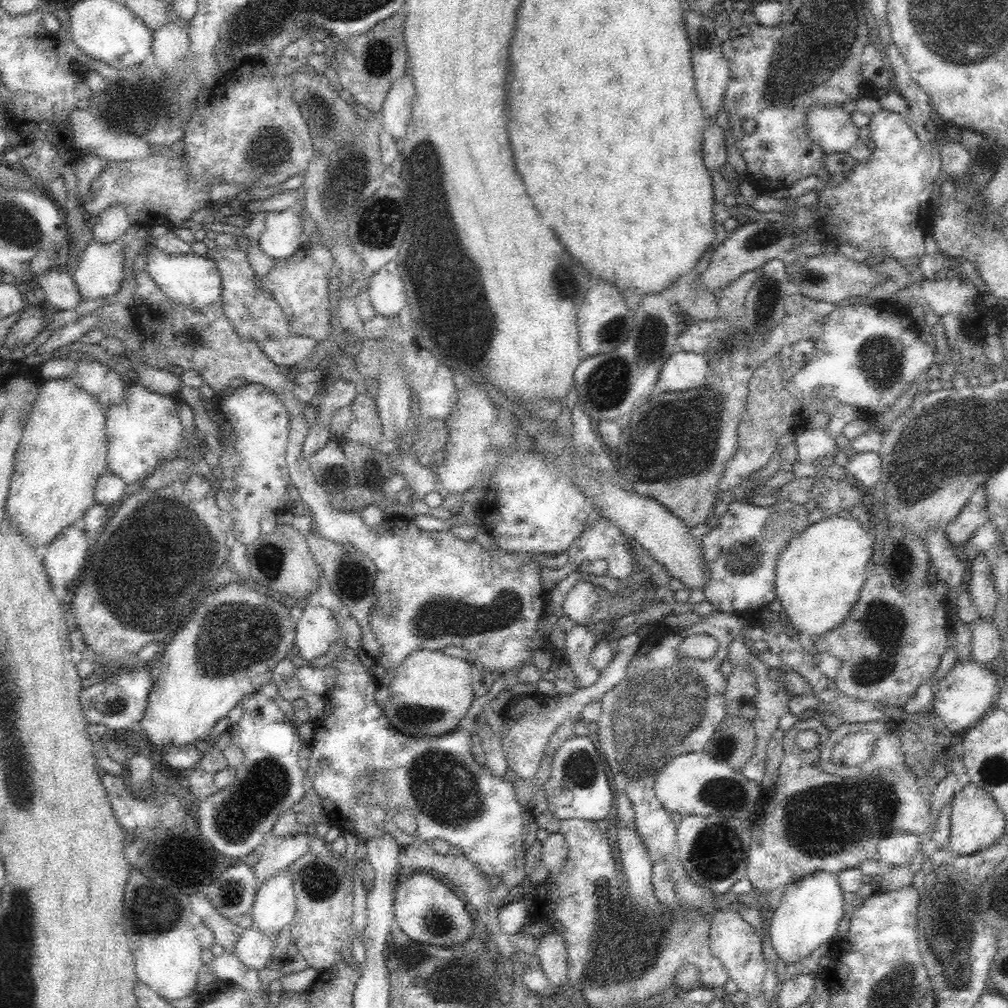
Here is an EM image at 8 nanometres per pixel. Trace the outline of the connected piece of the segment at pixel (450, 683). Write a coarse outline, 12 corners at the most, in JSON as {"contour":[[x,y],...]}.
{"contour":[[415,651],[383,713],[418,738],[456,730],[475,699],[471,667]]}

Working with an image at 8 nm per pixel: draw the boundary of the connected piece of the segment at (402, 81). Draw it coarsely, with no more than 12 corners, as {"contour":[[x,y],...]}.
{"contour":[[408,71],[386,93],[380,123],[405,139],[414,94]]}

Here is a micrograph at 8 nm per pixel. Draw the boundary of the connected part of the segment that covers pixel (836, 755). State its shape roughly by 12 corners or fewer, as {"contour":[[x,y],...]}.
{"contour":[[868,732],[844,736],[832,750],[841,768],[857,768],[876,751]]}

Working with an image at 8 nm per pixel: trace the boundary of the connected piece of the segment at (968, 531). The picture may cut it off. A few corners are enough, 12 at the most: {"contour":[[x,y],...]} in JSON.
{"contour":[[985,486],[947,524],[954,547],[965,545],[988,520]]}

